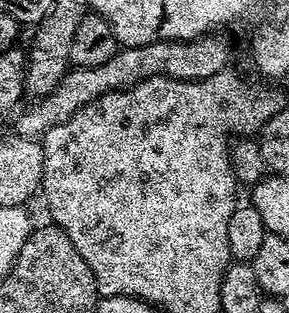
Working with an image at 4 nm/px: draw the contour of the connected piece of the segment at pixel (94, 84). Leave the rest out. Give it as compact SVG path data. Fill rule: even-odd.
M207 33L201 39L122 47L104 65L74 67L67 71L54 92L31 102L34 104L22 116L17 116L17 134L22 137L42 137L53 126L68 121L82 106L96 101L101 95L111 95L113 91L133 87L140 80L153 75L167 75L180 81L200 81L204 77L212 77L227 70L230 47L220 36L218 33Z

